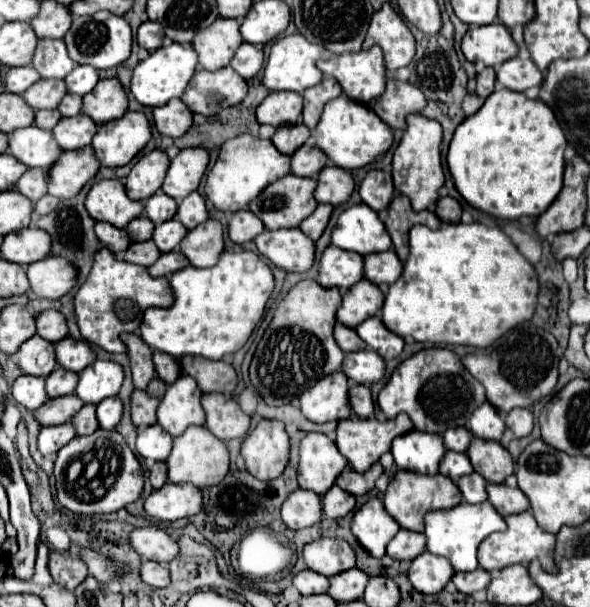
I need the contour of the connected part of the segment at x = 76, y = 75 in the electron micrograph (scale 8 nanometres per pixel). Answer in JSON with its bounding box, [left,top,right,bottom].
[66,65,98,95]

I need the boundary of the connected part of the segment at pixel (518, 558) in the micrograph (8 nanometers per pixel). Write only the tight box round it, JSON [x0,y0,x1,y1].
[478,511,556,573]

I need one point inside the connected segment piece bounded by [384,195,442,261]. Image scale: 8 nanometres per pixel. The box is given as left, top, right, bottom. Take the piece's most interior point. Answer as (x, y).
(401, 216)

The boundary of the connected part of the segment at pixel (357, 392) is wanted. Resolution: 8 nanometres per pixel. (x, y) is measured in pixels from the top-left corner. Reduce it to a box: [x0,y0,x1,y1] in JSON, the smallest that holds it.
[348,385,374,419]

